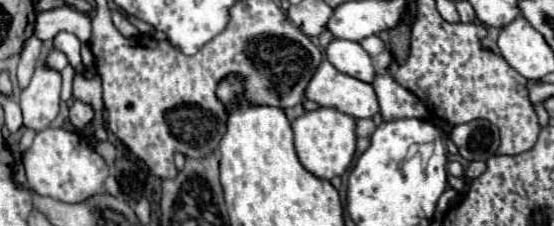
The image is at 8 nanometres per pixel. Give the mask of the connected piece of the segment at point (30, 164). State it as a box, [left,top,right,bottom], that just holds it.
[23,127,109,203]

